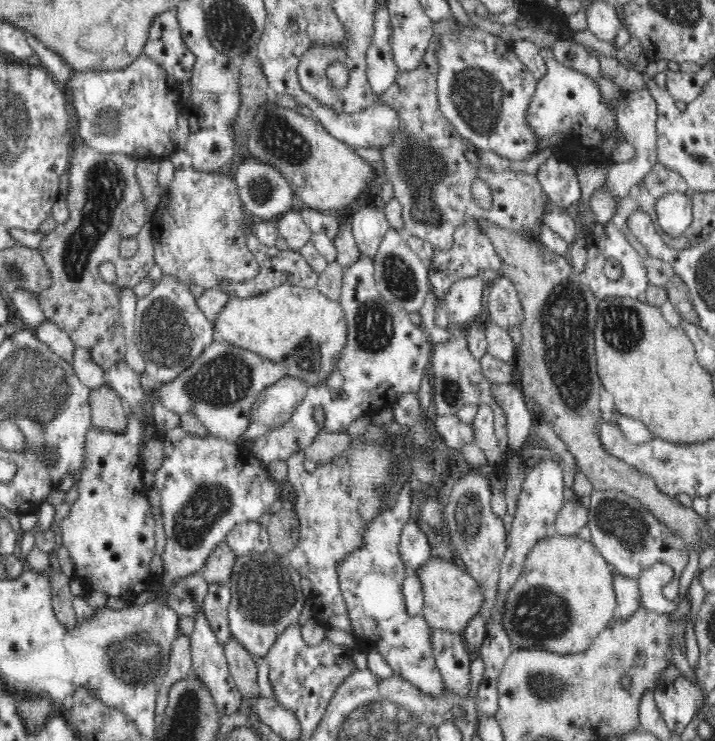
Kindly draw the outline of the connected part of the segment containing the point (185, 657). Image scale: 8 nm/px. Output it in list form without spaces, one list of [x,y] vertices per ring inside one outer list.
[[[178,631],[177,638],[171,647],[168,671],[157,696],[156,712],[158,716],[162,716],[167,710],[170,688],[178,681],[188,678],[192,671],[190,638]]]

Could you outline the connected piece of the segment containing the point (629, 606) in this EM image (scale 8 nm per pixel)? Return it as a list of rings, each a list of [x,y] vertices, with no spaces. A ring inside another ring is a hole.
[[[613,571],[613,587],[618,608],[615,610],[614,617],[625,621],[633,616],[634,611],[641,604],[641,590],[636,579],[622,576]]]

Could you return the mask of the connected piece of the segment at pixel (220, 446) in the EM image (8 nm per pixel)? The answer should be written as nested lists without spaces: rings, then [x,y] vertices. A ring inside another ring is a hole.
[[[180,427],[156,431],[164,441],[164,458],[155,470],[153,486],[160,493],[166,544],[161,549],[164,597],[174,581],[200,572],[210,553],[226,541],[229,532],[241,522],[258,521],[278,499],[276,484],[268,477],[267,467],[253,455],[250,474],[246,474],[248,454],[242,444],[224,439],[210,442],[190,440]]]

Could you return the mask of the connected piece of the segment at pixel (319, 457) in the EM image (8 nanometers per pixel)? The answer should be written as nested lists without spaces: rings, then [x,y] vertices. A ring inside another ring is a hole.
[[[320,431],[312,444],[305,448],[306,459],[314,460],[318,464],[330,462],[338,454],[343,454],[351,446],[353,438],[346,431],[340,433],[330,433],[330,431]]]

